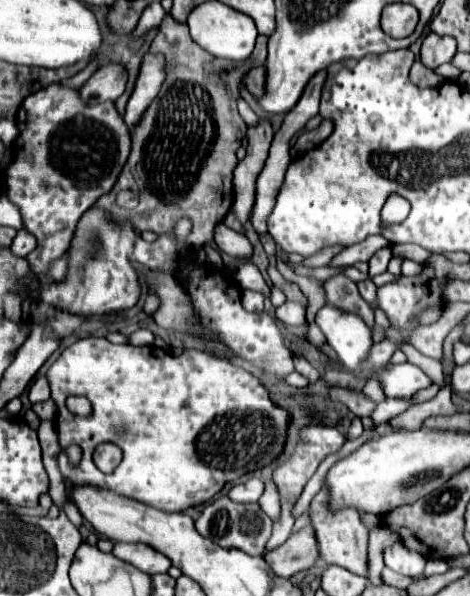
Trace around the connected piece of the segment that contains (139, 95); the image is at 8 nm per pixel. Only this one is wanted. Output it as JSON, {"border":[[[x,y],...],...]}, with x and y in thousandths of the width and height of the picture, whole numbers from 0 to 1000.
{"border":[[[313,89],[304,99],[304,109],[300,109],[291,139],[287,139],[287,153],[266,183],[270,210],[283,210],[287,203],[296,203],[296,196],[313,183],[313,176],[334,163],[347,129],[351,129],[347,96],[326,96],[321,89]]]}

